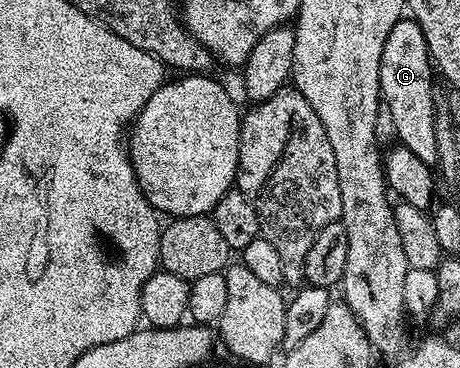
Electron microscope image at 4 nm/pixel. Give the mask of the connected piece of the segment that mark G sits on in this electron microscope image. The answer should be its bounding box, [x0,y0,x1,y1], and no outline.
[378,18,438,166]

